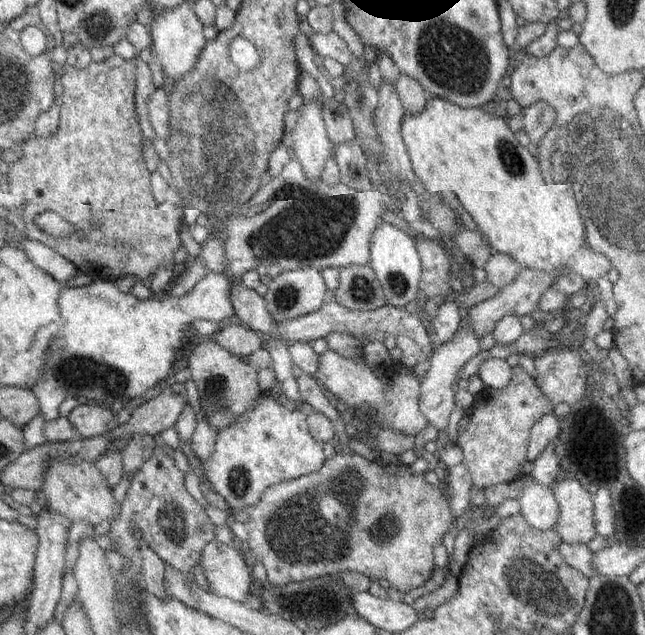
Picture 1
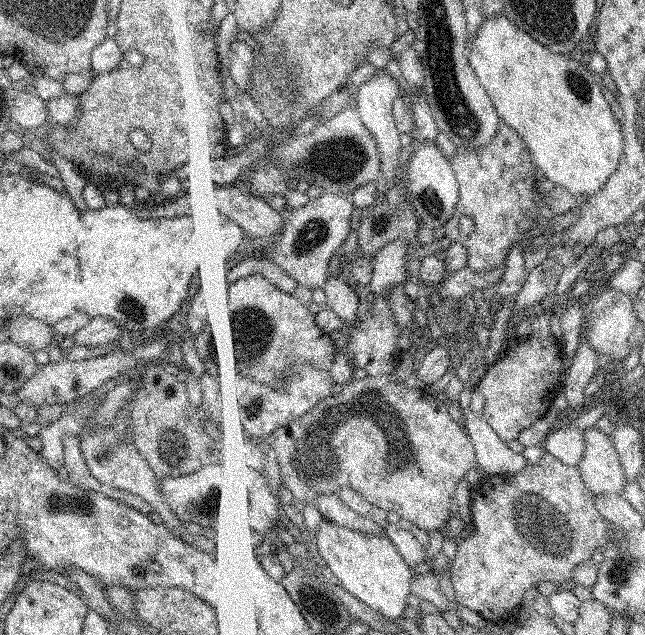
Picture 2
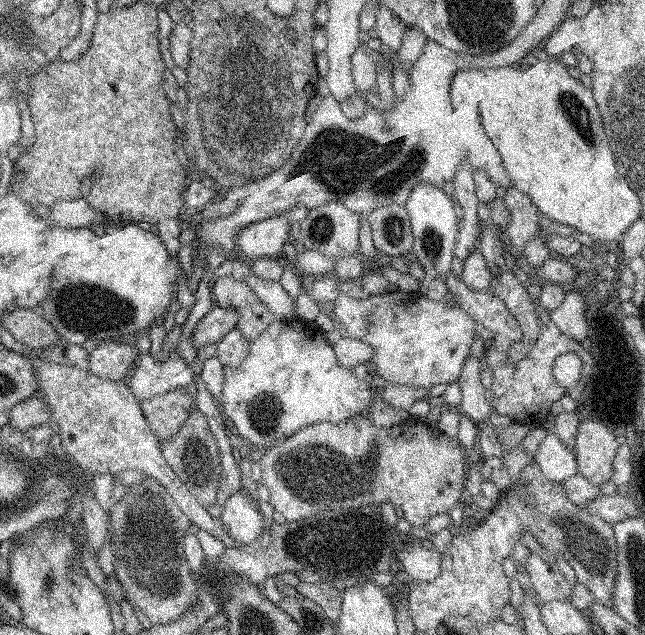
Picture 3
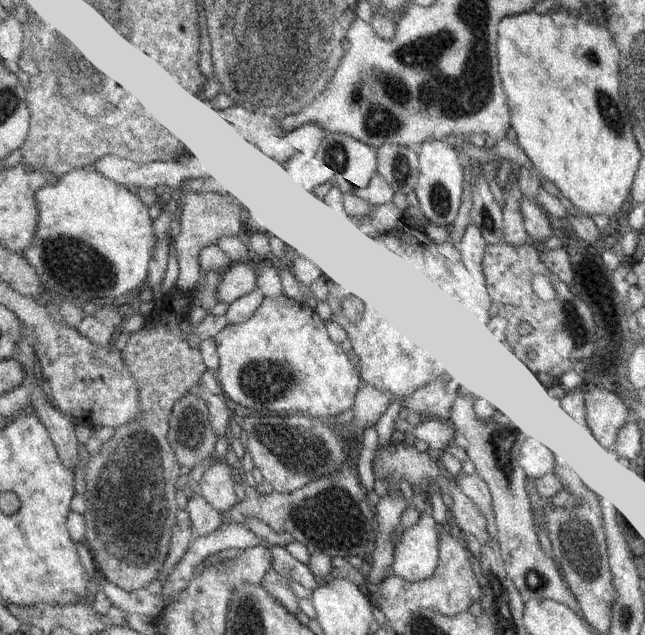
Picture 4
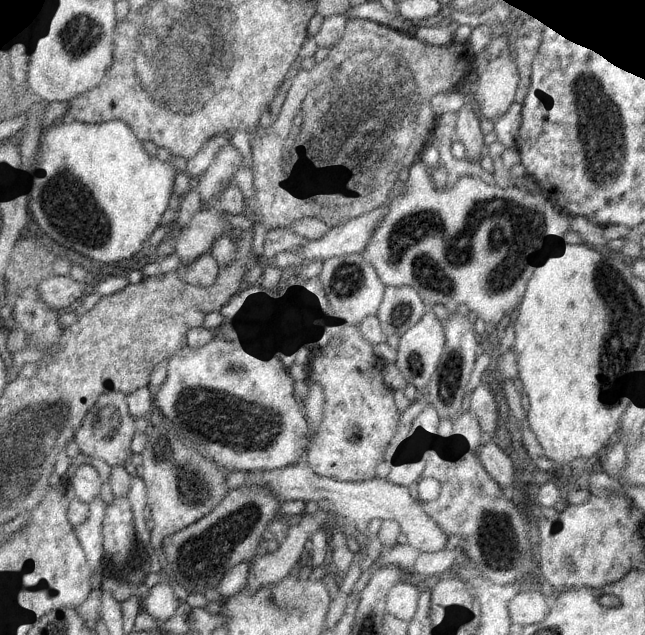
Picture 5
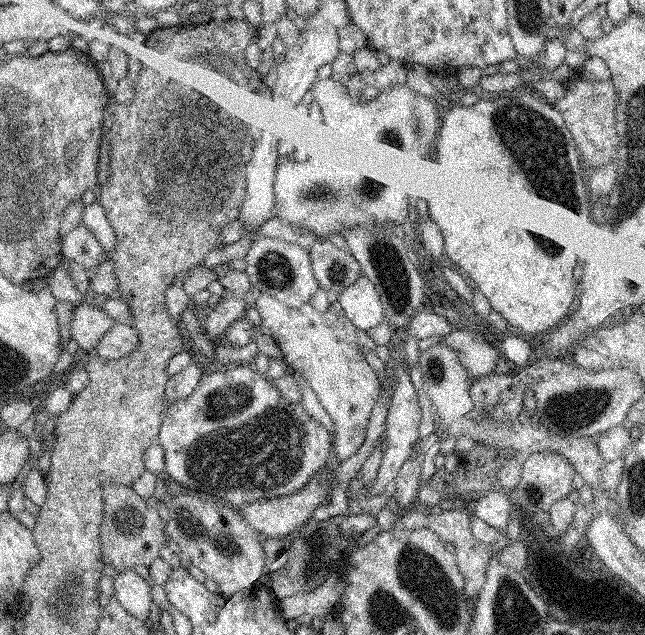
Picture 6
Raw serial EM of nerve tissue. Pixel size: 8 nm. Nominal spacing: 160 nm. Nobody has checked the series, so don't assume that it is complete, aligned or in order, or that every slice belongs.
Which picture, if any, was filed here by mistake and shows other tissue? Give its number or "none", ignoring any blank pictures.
none

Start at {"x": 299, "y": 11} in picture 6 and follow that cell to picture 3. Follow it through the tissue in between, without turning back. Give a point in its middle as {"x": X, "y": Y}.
{"x": 347, "y": 1}

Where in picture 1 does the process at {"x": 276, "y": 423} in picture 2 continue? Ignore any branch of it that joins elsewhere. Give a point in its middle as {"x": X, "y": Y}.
{"x": 268, "y": 445}

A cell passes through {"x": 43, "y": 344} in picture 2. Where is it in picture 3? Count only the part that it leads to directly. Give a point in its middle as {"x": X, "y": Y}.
{"x": 29, "y": 327}

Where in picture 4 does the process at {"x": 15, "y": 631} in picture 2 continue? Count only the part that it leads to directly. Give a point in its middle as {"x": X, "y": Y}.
{"x": 29, "y": 558}

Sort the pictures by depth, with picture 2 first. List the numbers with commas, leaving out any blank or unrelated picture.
2, 1, 3, 4, 5, 6

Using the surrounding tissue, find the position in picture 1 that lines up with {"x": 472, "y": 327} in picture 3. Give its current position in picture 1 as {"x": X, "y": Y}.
{"x": 442, "y": 381}

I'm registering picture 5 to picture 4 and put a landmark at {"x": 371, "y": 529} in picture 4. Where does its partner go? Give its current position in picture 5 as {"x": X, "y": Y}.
{"x": 230, "y": 595}

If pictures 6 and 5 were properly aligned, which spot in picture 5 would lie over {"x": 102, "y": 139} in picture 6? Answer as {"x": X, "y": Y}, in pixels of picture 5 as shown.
{"x": 278, "y": 75}

